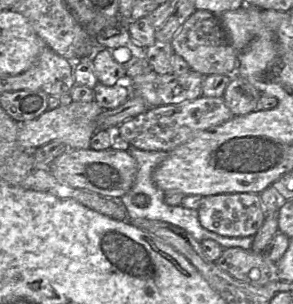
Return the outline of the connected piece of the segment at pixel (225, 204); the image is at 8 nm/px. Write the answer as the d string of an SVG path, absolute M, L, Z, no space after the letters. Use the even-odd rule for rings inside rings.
M256 193L205 196L197 210L201 225L224 237L255 236L265 219Z

